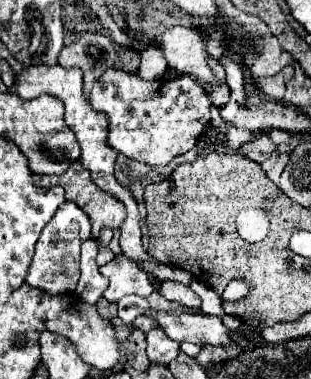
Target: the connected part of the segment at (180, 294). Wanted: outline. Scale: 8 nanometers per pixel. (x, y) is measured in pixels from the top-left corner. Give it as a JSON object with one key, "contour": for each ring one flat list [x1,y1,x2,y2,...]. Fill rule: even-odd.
{"contour":[[163,282,161,284,161,294,179,306,185,306,189,310,199,310,201,308,201,298,189,288,179,282]]}

